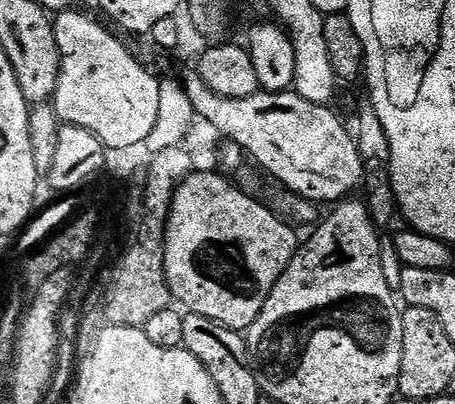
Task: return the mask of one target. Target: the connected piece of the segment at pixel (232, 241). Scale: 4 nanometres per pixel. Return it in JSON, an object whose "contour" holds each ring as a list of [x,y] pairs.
{"contour":[[[194,170],[173,195],[169,221],[165,224],[165,276],[170,296],[186,312],[202,315],[230,327],[232,331],[245,333],[257,320],[275,285],[283,277],[297,252],[299,239],[293,236],[292,229],[279,216],[272,215],[263,204],[244,195],[235,184],[228,183],[224,174],[214,171]]]}

